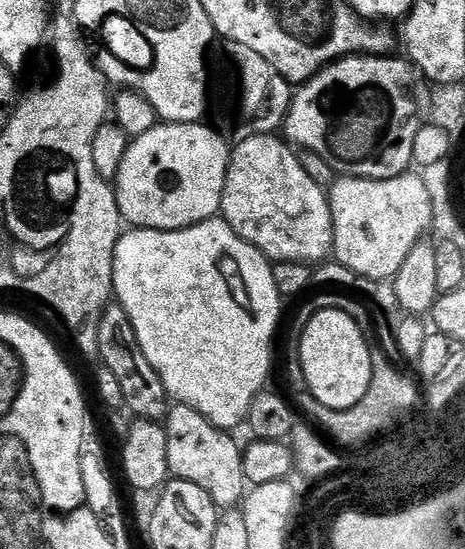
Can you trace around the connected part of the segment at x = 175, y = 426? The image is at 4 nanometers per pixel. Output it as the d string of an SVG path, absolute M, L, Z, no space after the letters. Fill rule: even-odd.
M173 405L163 420L165 429L165 465L170 476L199 485L215 501L218 508L233 509L242 502L246 490L245 474L241 464L242 448L232 439L228 430L211 425L207 417L195 409Z

